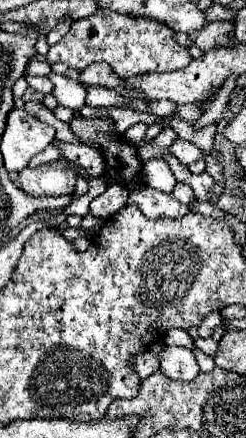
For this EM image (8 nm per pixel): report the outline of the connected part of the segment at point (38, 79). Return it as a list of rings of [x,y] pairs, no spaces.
[[[25,76],[25,78],[33,90],[37,90],[41,94],[53,94],[53,84],[47,76]]]

